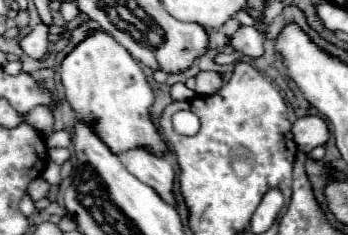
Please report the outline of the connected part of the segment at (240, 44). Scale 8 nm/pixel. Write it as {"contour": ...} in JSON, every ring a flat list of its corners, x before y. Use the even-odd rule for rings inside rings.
{"contour":[[241,26,231,38,229,44,249,58,261,58,263,56,263,38,253,26]]}

